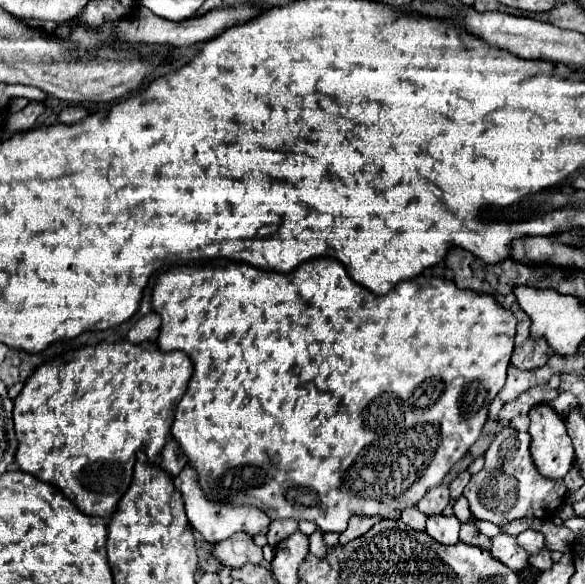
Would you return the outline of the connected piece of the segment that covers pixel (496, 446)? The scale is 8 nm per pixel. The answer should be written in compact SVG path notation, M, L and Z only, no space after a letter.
M510 427L502 429L486 451L486 463L482 471L472 475L464 489L464 497L470 501L470 511L476 521L490 521L496 525L506 525L516 519L536 517L548 519L556 513L566 497L564 481L556 483L538 475L536 465L530 457L530 435L514 431Z

